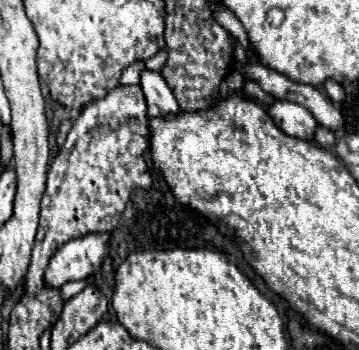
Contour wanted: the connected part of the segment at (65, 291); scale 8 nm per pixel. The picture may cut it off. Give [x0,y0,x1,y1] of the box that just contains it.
[61,276,93,302]

